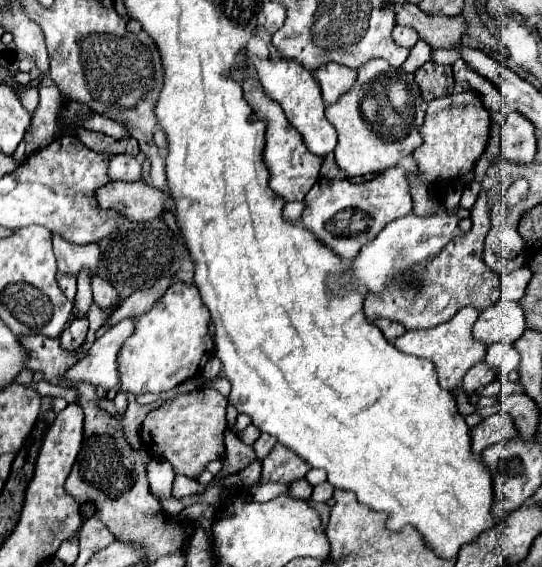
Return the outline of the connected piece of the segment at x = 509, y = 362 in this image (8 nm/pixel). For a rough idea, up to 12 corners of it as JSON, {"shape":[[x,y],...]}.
{"shape":[[495,343],[485,363],[505,379],[519,367],[513,345]]}

